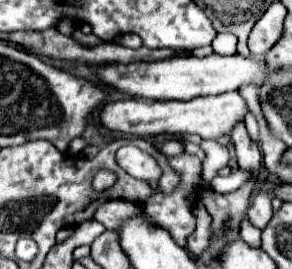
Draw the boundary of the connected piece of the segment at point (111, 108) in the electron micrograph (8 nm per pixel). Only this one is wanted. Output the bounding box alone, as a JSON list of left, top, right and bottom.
[99,93,247,139]

